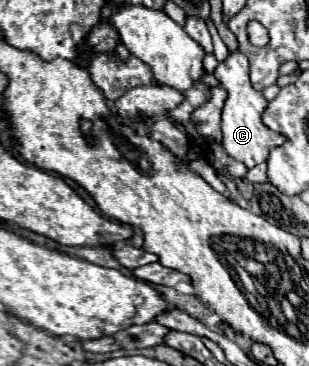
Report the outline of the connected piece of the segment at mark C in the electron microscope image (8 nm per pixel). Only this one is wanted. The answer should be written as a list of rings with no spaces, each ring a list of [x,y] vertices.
[[[232,51],[226,57],[226,61],[218,63],[218,67],[214,69],[214,77],[220,81],[220,87],[224,87],[226,93],[228,93],[228,97],[224,101],[224,109],[222,109],[222,147],[226,149],[226,153],[230,157],[242,161],[248,169],[258,165],[258,163],[264,163],[268,159],[270,147],[282,145],[286,139],[282,135],[272,133],[260,121],[268,101],[264,99],[264,95],[260,91],[256,91],[250,85],[250,65],[248,65],[248,59],[240,51]]]

